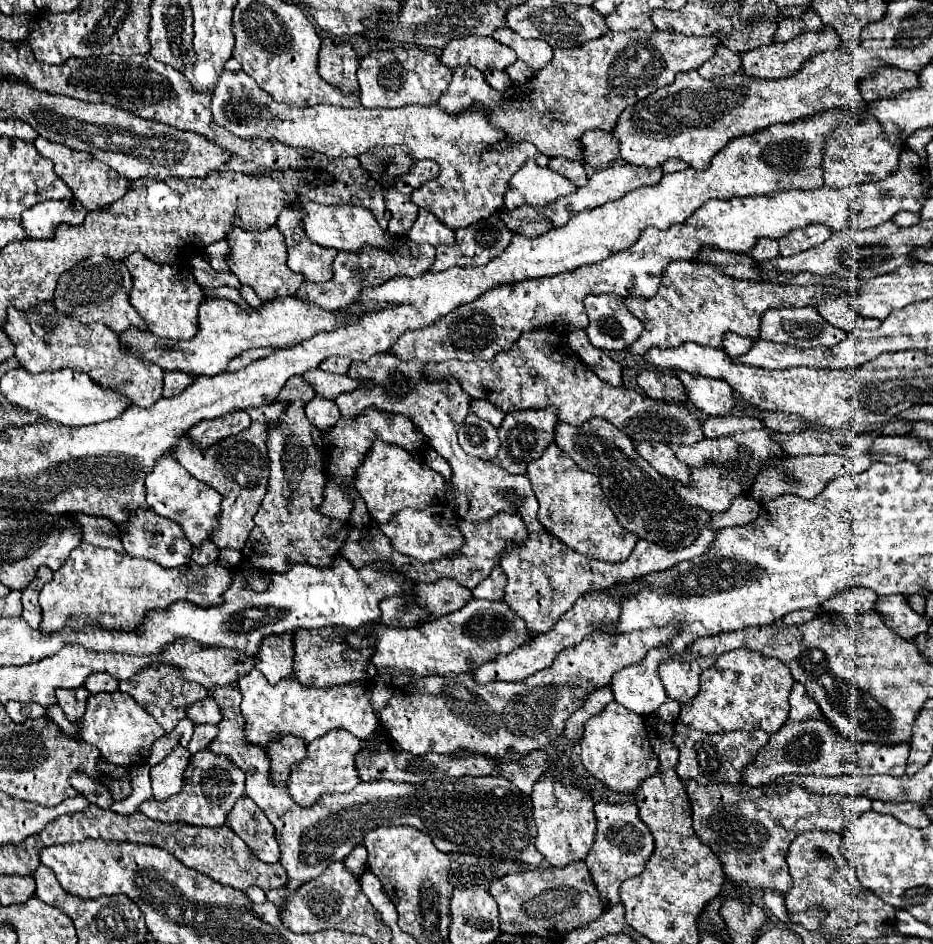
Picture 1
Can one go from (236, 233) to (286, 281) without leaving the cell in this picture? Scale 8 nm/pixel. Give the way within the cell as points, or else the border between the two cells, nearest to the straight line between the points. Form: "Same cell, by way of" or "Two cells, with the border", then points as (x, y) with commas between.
Same cell, by way of (255, 258), (285, 277)

